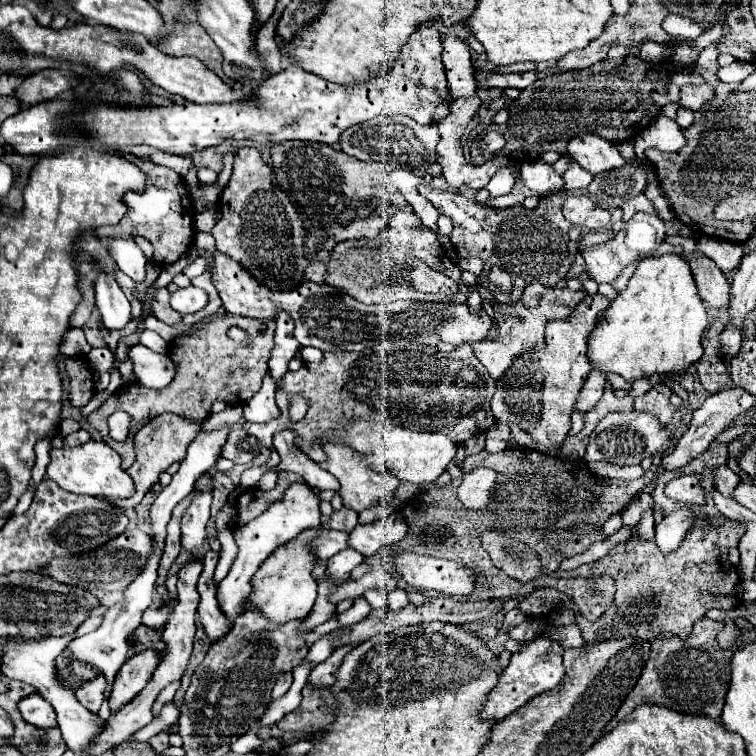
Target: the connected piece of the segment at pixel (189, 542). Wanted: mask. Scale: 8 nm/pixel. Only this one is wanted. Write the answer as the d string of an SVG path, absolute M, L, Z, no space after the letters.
M198 490L182 516L182 544L188 552L202 552L206 544L206 522L210 518L212 490Z

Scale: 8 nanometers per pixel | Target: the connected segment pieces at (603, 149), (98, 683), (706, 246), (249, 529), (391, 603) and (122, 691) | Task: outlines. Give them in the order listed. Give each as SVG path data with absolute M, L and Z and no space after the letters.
M596 134L576 136L568 142L568 154L588 172L600 174L612 168L624 166L624 158L618 152L618 144L608 142Z
M98 676L98 680L92 680L90 684L86 684L86 688L80 688L76 692L76 698L86 710L98 712L102 700L104 700L104 690L106 690L106 680L104 680L104 676Z
M697 234L697 239L697 251L712 258L722 272L728 274L740 264L740 258L742 258L740 244L726 242L722 238L714 238L705 234Z
M294 482L282 496L280 502L274 502L268 506L268 510L264 510L260 516L256 516L254 520L238 526L232 530L234 534L234 542L238 546L238 554L234 558L234 564L228 572L228 576L218 584L218 602L222 612L228 616L228 620L234 620L236 616L240 616L244 612L242 602L246 600L246 596L250 594L250 578L254 576L254 572L260 568L260 564L282 544L290 542L292 538L296 538L302 530L306 528L314 528L320 526L320 490L304 484L304 482Z
M399 588L391 592L387 599L387 606L392 611L403 608L408 604L410 604L408 593Z
M142 652L126 660L112 684L112 692L108 698L110 710L116 712L132 698L136 698L152 678L152 672L156 670L156 666L158 666L158 660L154 660L154 652Z

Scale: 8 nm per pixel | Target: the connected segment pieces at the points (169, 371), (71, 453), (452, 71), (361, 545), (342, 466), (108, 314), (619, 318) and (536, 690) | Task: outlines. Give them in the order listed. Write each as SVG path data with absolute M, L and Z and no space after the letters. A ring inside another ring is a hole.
M142 344L132 346L129 357L138 382L146 388L166 388L176 374L176 366L166 354L158 354ZM140 354L144 354L146 358L140 360Z
M88 440L74 448L52 448L46 476L54 480L62 490L74 492L74 494L110 496L110 498L126 498L134 494L134 482L120 468L118 452L110 448L106 442Z
M444 36L442 38L442 60L446 68L446 78L448 78L448 90L452 98L462 98L462 96L476 96L476 80L474 80L474 68L470 60L470 50L466 42L454 36Z
M394 512L388 517L370 522L370 524L358 524L350 536L348 546L360 552L362 556L376 554L384 544L396 544L406 534L406 522L402 515Z
M324 442L322 450L326 452L326 470L330 474L334 474L340 482L340 496L344 500L344 506L362 512L364 508L370 508L374 502L384 500L384 498L392 498L396 486L398 486L398 478L390 472L376 472L368 462L366 456L356 452L354 448L350 448L348 444L342 442Z
M100 272L94 280L96 308L108 328L122 328L130 322L130 302L110 274Z
M664 254L640 260L628 286L600 314L588 340L588 360L592 368L614 372L628 384L652 374L688 370L702 356L702 334L708 316L694 288L694 278L684 258Z
M536 638L532 642L526 642L518 654L512 656L508 668L502 672L496 688L490 690L488 700L484 710L480 712L480 720L486 722L500 722L518 708L522 708L526 702L530 702L534 696L554 690L564 676L564 666L562 666L562 654L564 648L558 644L552 644L548 638Z

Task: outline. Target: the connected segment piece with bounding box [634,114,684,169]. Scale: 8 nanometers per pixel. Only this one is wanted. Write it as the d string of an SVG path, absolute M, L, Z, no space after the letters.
M656 116L642 132L634 138L634 152L636 156L645 160L650 168L650 161L645 156L646 148L660 148L660 150L678 150L684 146L684 136L676 122L666 116Z

